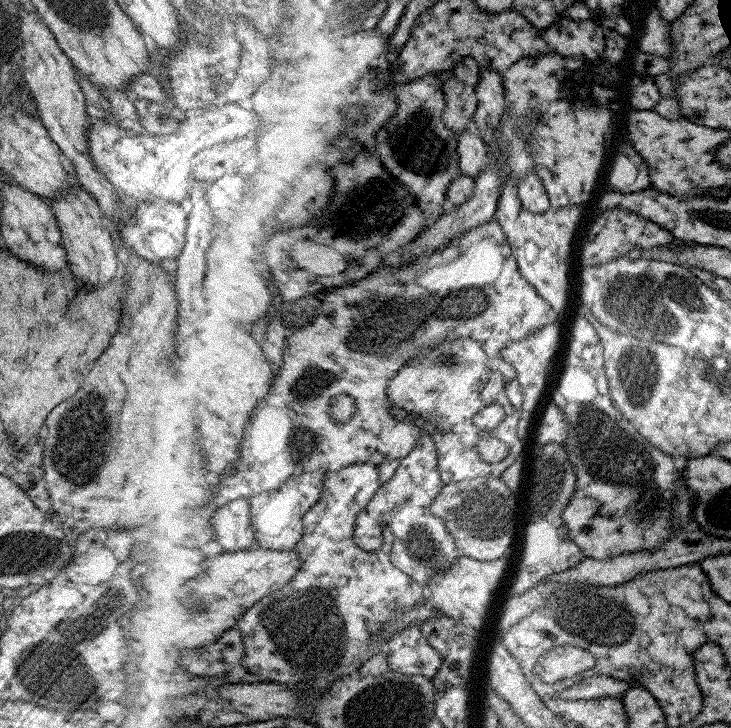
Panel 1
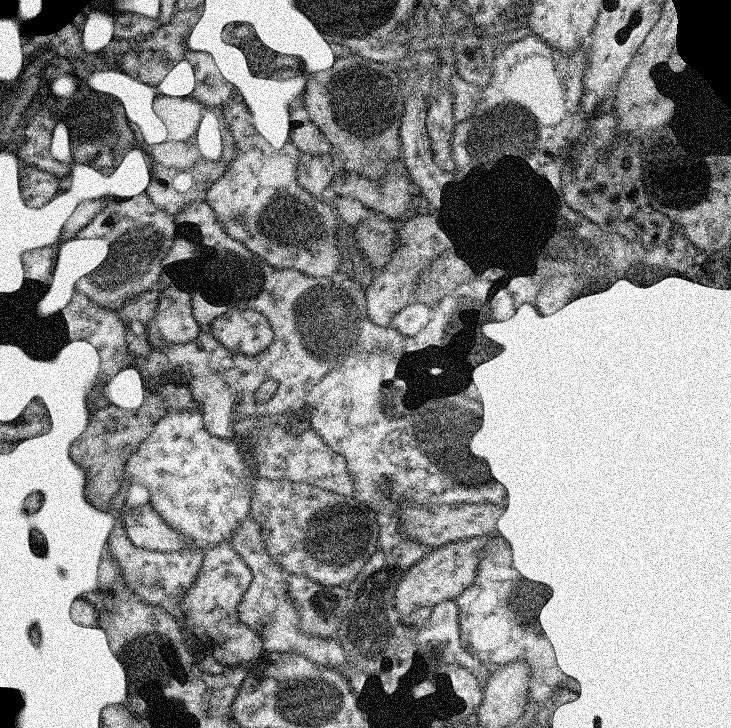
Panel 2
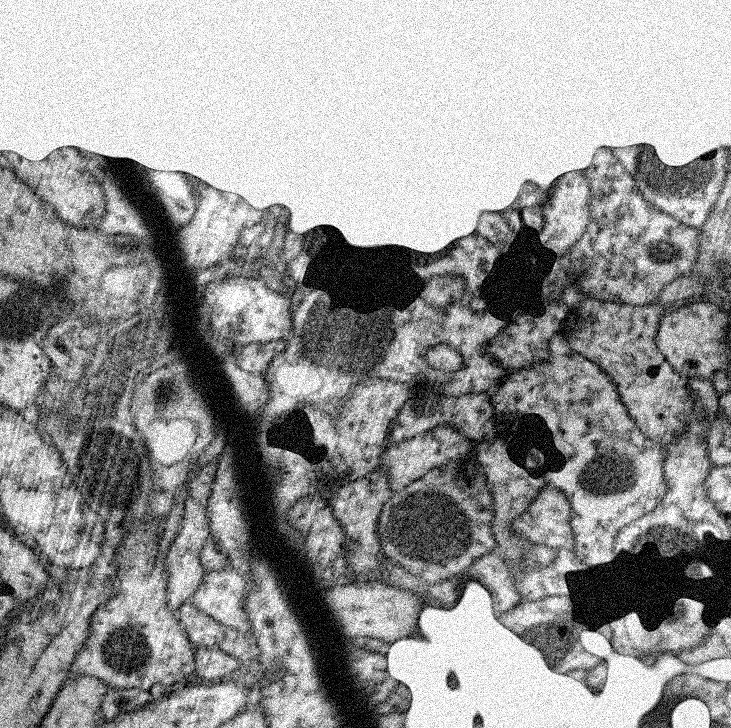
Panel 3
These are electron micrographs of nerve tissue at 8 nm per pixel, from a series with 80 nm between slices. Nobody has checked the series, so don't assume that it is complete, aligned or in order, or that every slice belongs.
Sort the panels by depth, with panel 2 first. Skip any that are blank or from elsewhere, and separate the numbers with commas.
2, 3, 1

